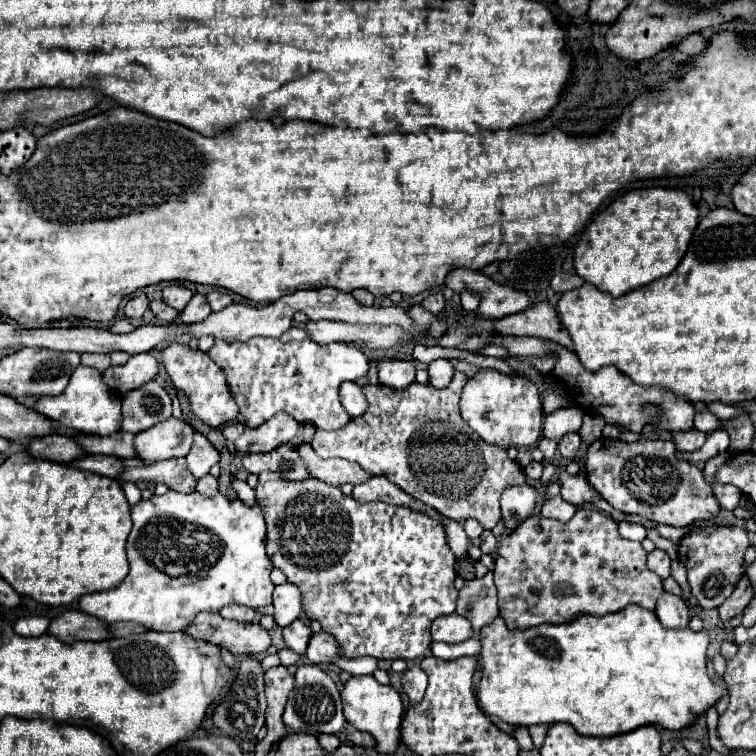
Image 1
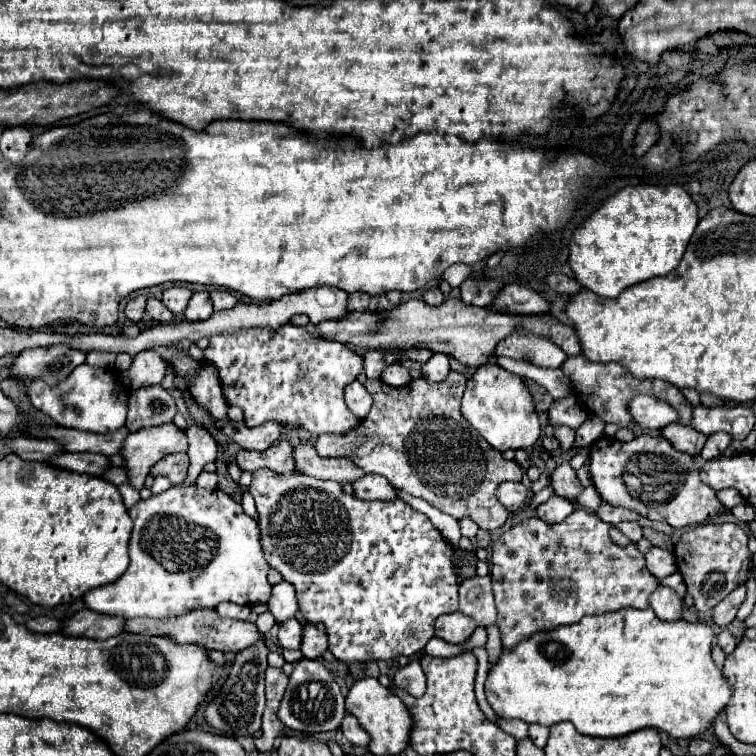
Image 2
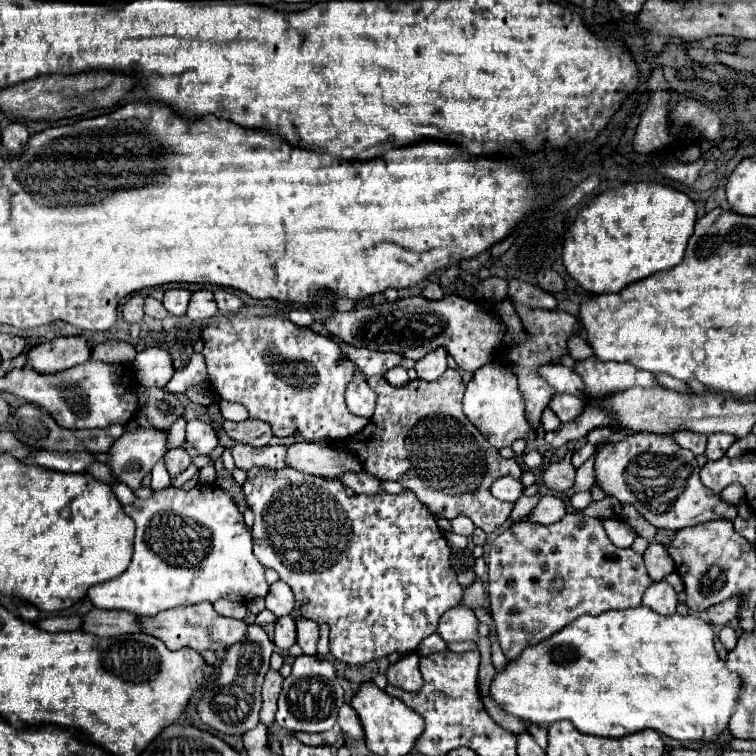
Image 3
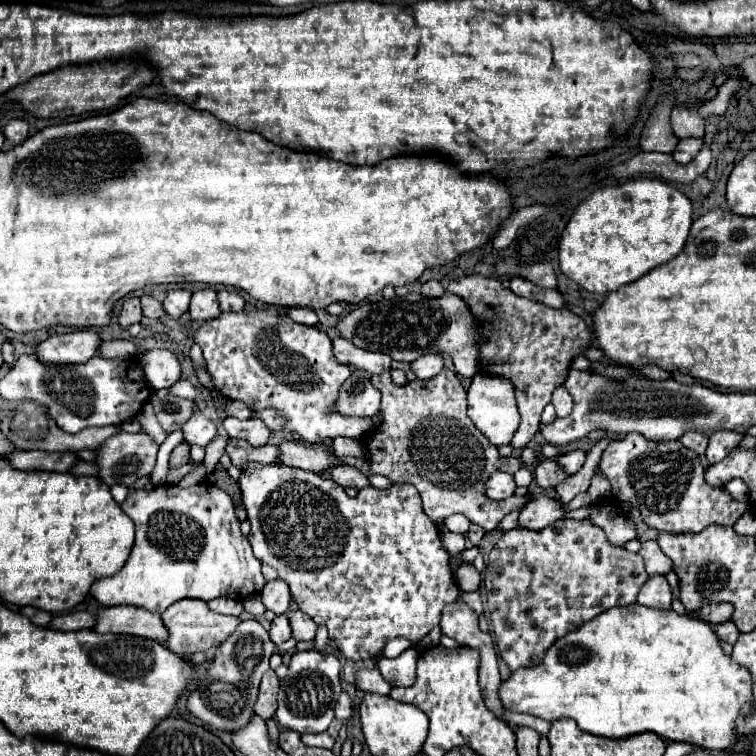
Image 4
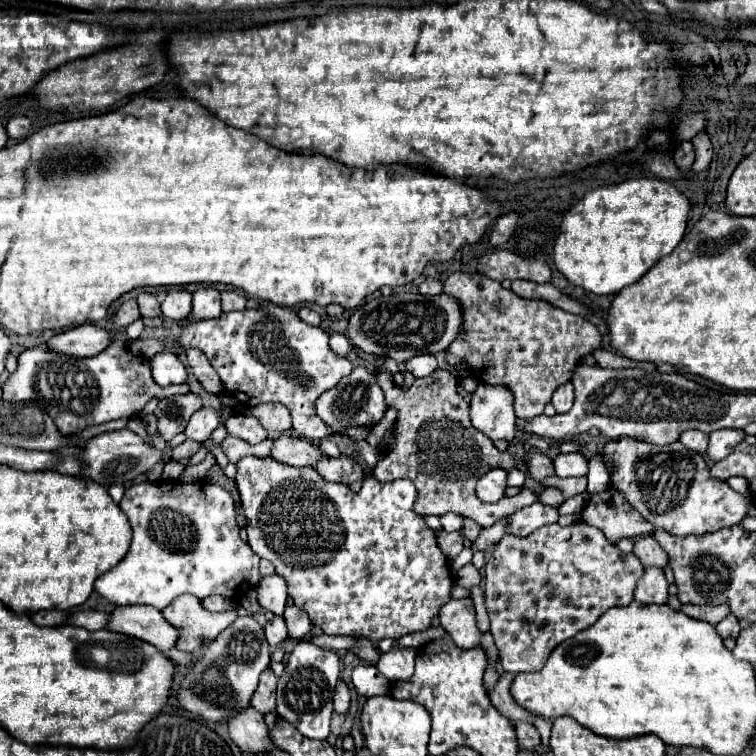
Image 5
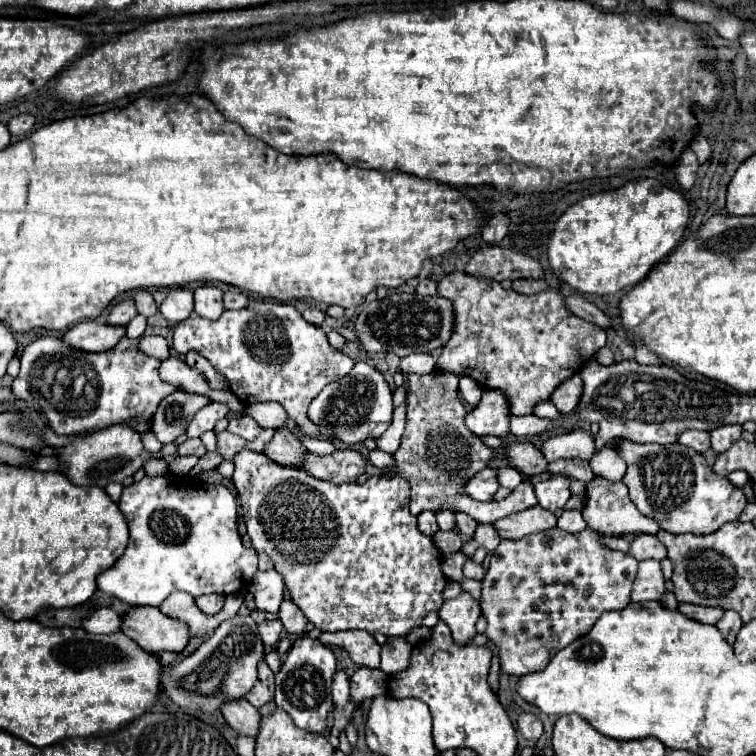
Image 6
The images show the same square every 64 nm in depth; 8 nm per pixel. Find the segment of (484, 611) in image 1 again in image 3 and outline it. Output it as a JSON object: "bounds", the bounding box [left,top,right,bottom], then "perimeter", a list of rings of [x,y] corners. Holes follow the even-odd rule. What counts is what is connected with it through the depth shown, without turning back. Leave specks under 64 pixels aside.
{"bounds":[462,580,490,614],"perimeter":[[[474,580],[468,588],[464,588],[464,594],[462,594],[462,604],[470,610],[476,610],[476,608],[484,608],[488,614],[490,614],[490,604],[488,604],[488,592],[486,592],[486,586],[482,580]]]}

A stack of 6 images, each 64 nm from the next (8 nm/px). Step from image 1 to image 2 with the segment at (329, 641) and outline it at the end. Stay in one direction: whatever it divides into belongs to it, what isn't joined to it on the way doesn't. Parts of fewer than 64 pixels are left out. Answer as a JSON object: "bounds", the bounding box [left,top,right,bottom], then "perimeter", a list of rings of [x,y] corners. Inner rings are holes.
{"bounds":[302,624,328,660],"perimeter":[[[314,624],[304,626],[304,636],[302,636],[302,654],[310,660],[320,660],[322,654],[328,650],[328,636],[318,630]]]}

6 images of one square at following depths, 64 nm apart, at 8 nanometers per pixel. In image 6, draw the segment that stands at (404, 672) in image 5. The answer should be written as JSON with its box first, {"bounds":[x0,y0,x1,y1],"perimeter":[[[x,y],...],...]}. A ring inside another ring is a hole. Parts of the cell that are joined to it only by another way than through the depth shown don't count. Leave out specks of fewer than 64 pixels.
{"bounds":[380,638,412,674],"perimeter":[[[388,638],[386,646],[382,646],[382,662],[380,670],[386,674],[404,672],[408,668],[412,656],[412,646],[406,642],[406,638]]]}

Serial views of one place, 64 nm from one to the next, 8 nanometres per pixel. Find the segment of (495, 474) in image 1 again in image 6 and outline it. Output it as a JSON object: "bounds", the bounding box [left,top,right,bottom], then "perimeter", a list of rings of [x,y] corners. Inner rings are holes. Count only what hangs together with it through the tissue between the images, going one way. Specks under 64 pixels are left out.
{"bounds":[382,372,538,524],"perimeter":[[[430,372],[424,376],[412,376],[412,388],[406,396],[406,432],[402,436],[402,444],[394,454],[394,466],[384,468],[382,476],[404,476],[412,486],[410,512],[418,516],[424,510],[438,512],[442,508],[450,508],[454,512],[464,512],[472,516],[480,524],[494,524],[496,520],[510,516],[512,512],[526,510],[538,504],[531,483],[522,482],[508,498],[500,502],[478,502],[470,496],[464,496],[460,488],[472,476],[486,466],[496,462],[496,454],[492,448],[484,444],[480,436],[468,430],[464,424],[466,406],[458,398],[458,376],[450,372]]]}

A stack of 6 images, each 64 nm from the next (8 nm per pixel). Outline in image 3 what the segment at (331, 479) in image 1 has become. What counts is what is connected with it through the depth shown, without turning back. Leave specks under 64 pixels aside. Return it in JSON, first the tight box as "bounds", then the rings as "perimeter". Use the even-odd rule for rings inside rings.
{"bounds":[286,442,362,478],"perimeter":[[[296,442],[288,446],[286,462],[312,476],[320,478],[340,478],[344,472],[360,472],[362,464],[356,456],[342,452],[342,450],[328,450],[322,448],[318,442]]]}

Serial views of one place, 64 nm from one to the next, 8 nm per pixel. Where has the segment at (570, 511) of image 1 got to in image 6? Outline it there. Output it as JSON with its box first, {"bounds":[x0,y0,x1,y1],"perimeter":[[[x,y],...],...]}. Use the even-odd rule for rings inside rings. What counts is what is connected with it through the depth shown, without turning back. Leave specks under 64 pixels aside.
{"bounds":[494,508,556,540],"perimeter":[[[526,508],[524,512],[516,512],[512,516],[506,516],[498,522],[494,522],[496,530],[500,532],[500,538],[514,538],[520,540],[528,534],[542,532],[556,526],[554,512],[548,512],[546,508]]]}

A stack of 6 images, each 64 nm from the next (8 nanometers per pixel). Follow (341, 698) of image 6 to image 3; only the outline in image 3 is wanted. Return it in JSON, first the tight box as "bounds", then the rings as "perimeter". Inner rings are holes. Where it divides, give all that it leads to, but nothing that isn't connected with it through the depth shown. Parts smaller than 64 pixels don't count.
{"bounds":[338,704,364,740],"perimeter":[[[344,704],[344,708],[338,712],[338,724],[340,724],[340,728],[342,728],[344,734],[348,734],[352,738],[360,738],[360,740],[364,738],[364,730],[362,730],[358,714],[354,712],[352,706]]]}

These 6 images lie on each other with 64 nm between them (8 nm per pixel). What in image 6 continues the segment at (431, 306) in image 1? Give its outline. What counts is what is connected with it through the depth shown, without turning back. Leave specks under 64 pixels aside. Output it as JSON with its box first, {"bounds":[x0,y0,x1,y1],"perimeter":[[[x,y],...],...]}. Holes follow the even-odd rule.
{"bounds":[416,278,438,296],"perimeter":[[[432,278],[422,280],[422,282],[416,286],[416,294],[420,294],[420,296],[434,296],[434,294],[438,294],[438,282],[432,280]]]}

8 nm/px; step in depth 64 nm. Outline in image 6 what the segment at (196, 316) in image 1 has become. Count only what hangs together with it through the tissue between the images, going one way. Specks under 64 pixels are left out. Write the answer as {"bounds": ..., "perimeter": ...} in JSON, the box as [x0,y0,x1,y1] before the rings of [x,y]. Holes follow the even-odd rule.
{"bounds":[194,286,224,320],"perimeter":[[[200,286],[194,290],[194,312],[208,320],[218,320],[224,312],[222,290],[216,286]]]}

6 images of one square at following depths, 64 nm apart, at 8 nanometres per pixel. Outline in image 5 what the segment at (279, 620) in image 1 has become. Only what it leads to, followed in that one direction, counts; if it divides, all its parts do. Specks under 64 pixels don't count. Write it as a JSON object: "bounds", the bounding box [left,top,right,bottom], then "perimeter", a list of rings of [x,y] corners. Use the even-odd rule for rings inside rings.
{"bounds":[256,574,288,616],"perimeter":[[[278,574],[262,578],[262,582],[256,586],[256,592],[258,592],[258,602],[262,604],[264,610],[270,610],[278,616],[284,614],[288,592],[286,592],[286,582]]]}

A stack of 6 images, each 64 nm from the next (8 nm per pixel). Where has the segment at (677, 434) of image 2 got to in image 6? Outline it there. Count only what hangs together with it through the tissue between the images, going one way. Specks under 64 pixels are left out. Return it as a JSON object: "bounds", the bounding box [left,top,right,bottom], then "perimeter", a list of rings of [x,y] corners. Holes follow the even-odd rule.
{"bounds":[678,430,710,452],"perimeter":[[[686,430],[682,436],[680,436],[680,440],[678,440],[680,444],[684,444],[684,446],[690,446],[690,448],[694,448],[696,452],[706,452],[708,448],[710,448],[710,434],[708,432],[702,432],[702,430]]]}

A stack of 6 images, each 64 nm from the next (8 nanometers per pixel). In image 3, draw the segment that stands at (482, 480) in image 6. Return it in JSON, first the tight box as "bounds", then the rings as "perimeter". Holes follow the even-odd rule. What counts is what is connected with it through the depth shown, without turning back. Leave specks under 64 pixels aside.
{"bounds":[492,476,524,504],"perimeter":[[[510,476],[498,478],[498,480],[492,484],[492,494],[494,494],[494,498],[504,500],[504,502],[510,502],[510,504],[516,504],[516,502],[520,500],[522,490],[524,490],[524,486],[520,484],[520,480],[514,480],[514,478],[510,478]]]}

